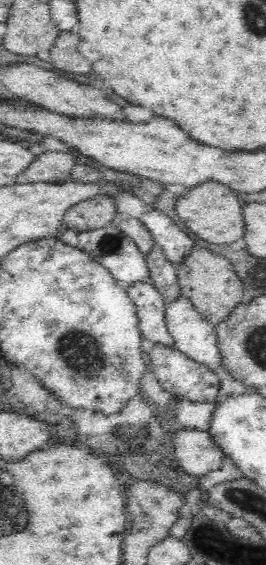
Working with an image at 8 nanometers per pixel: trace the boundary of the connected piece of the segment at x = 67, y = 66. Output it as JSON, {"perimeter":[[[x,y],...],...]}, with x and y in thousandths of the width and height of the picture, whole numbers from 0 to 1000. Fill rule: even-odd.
{"perimeter":[[[226,55],[188,90],[192,113],[214,127],[327,131],[346,127],[342,112],[293,90],[293,69],[267,55]]]}

